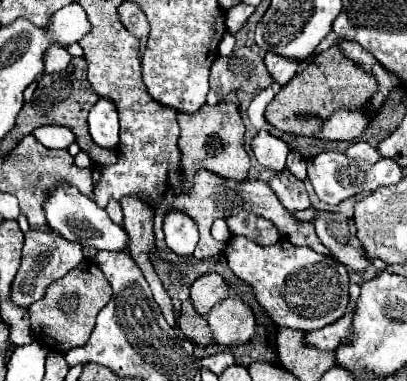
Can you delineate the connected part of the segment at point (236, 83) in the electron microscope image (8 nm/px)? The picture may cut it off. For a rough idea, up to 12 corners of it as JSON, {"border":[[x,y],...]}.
{"border":[[247,47],[217,57],[207,103],[231,91],[273,85],[263,57]]}

